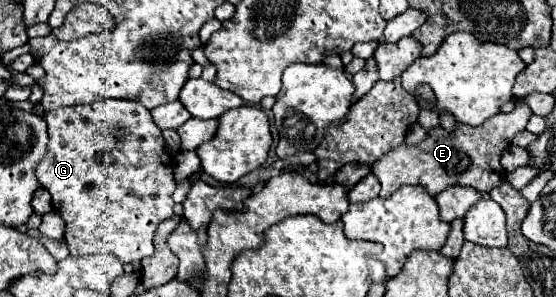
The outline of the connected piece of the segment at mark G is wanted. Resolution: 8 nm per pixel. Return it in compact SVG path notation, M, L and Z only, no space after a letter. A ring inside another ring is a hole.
M104 99L100 103L94 105L76 105L76 107L60 107L56 111L48 111L44 115L44 121L48 123L48 135L50 135L50 143L48 143L48 153L46 157L40 161L40 165L36 167L36 177L40 181L40 185L44 189L50 191L52 195L52 205L54 209L62 215L64 223L66 223L66 233L64 233L64 241L68 243L70 255L74 257L82 257L82 255L96 255L96 253L114 253L122 263L134 263L140 261L144 257L150 257L154 253L154 231L158 227L158 223L162 223L164 219L168 219L170 215L174 215L172 207L174 207L174 199L172 193L176 189L176 181L174 181L174 161L172 157L166 153L164 149L164 139L162 139L162 131L158 129L158 125L152 121L150 111L140 105L138 101L128 101L128 99Z

